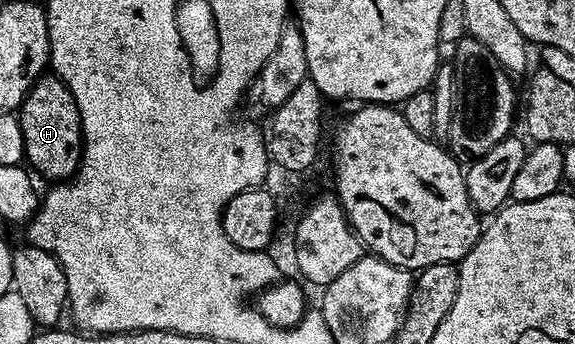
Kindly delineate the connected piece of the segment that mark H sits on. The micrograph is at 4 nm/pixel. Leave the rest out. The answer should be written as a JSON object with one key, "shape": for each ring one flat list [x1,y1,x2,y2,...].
{"shape":[[55,73,41,75,30,89,30,93,26,93,22,105,18,108,18,118,22,125,27,166,37,176,40,174,48,179,56,179,52,181,71,179,80,168,80,155,84,151,84,134,80,132,78,105,64,80]]}

